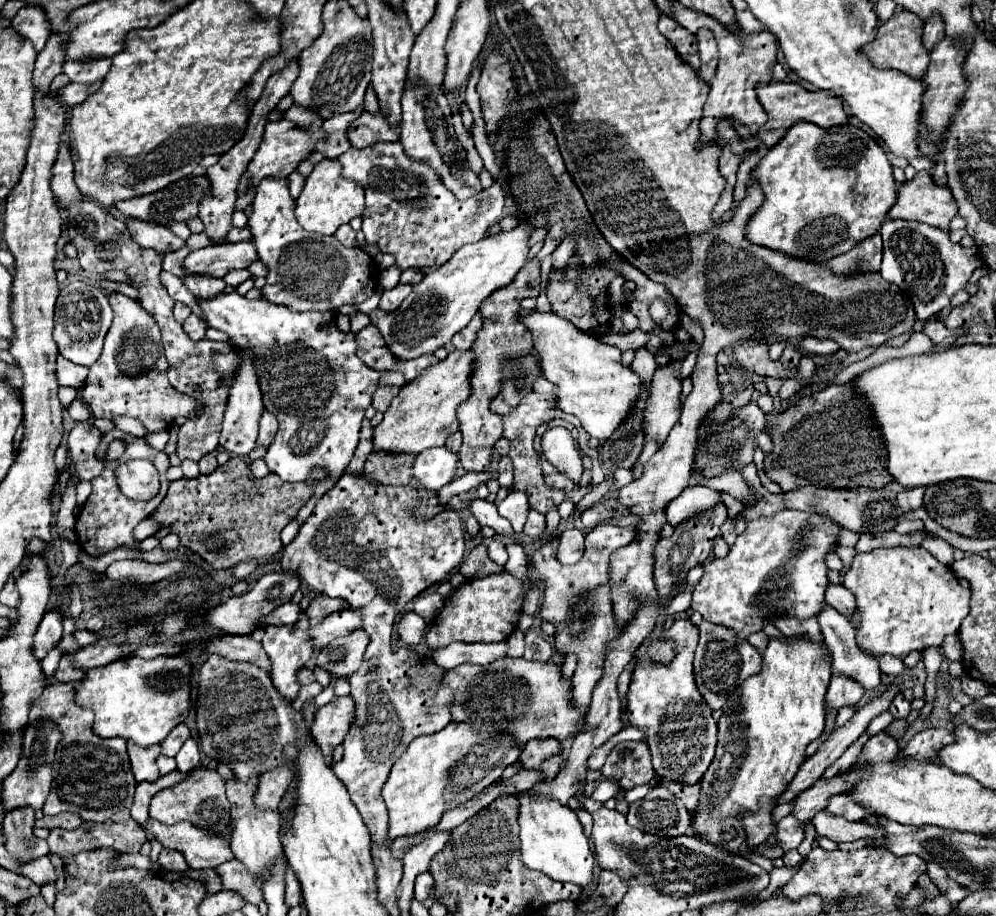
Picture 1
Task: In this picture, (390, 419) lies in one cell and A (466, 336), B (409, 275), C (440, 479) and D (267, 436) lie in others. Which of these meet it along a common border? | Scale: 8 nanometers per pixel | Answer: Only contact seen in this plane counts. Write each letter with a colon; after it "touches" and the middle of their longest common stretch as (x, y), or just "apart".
A: touches (462, 349)
B: apart
C: touches (429, 448)
D: apart

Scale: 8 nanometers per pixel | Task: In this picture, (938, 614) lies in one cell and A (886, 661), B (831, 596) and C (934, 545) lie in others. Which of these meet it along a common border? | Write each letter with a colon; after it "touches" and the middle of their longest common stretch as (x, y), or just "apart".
A: touches (891, 654)
B: touches (852, 594)
C: touches (934, 556)

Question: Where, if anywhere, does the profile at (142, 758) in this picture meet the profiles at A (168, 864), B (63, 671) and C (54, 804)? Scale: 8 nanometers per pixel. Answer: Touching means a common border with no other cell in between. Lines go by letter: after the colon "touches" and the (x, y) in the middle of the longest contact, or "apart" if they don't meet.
A: apart
B: apart
C: touches (130, 763)

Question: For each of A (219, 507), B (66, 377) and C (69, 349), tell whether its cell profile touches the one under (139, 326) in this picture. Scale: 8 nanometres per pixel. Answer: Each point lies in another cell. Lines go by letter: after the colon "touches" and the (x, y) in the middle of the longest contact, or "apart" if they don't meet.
A: apart
B: touches (86, 378)
C: touches (107, 330)

